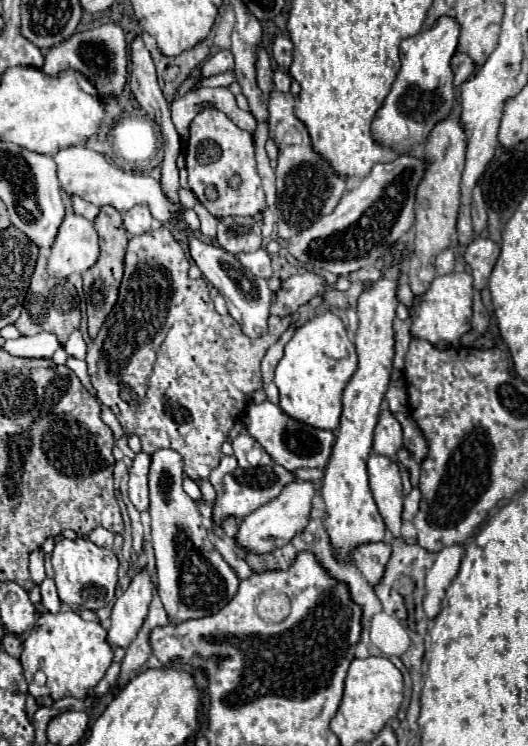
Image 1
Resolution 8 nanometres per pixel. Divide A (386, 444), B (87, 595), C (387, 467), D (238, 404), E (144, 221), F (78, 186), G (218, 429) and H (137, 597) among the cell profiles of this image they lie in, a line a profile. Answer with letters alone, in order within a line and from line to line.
A
B
C
D G
E
F
H

